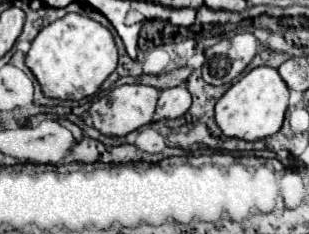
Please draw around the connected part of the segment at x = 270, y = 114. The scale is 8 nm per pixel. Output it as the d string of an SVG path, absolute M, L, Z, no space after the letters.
M261 65L245 73L237 83L233 83L225 91L225 95L215 105L215 121L227 137L257 141L275 135L281 129L287 103L289 103L289 87L285 85L277 69Z

